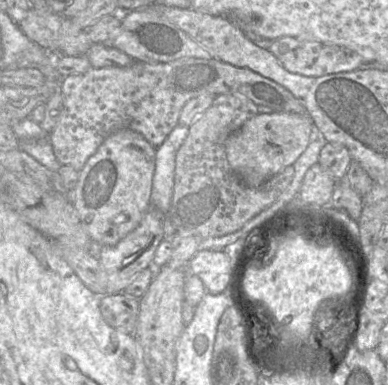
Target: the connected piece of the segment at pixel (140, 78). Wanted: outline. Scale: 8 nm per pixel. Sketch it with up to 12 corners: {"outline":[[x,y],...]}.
{"outline":[[218,59],[134,61],[63,78],[49,141],[81,171],[121,129],[158,148],[188,100],[233,94],[306,113]]}

